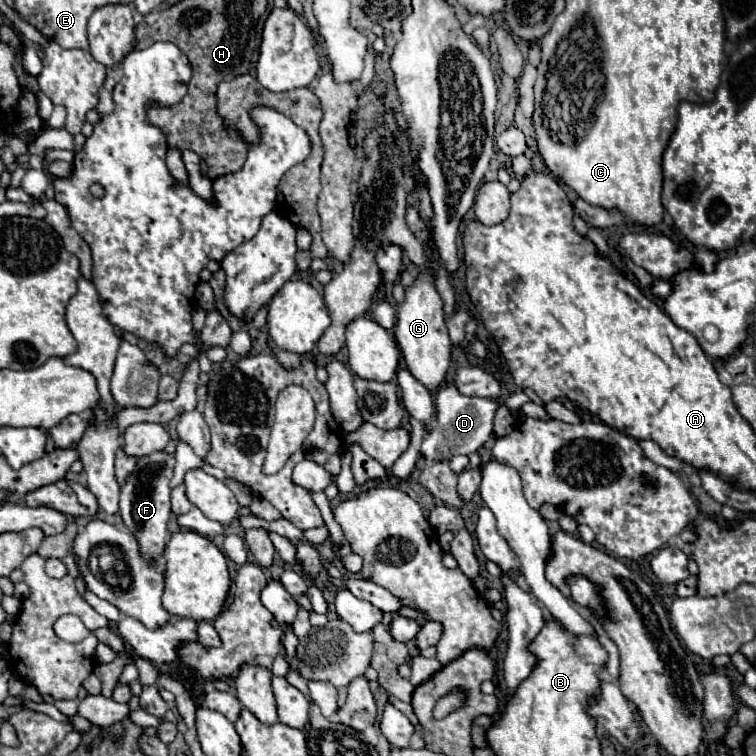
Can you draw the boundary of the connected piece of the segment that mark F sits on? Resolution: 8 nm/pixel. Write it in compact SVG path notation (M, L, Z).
M165 450L153 452L149 456L141 456L137 460L133 474L129 474L125 484L121 486L119 514L121 514L127 530L139 540L139 546L143 548L143 554L149 560L157 560L161 548L169 540L169 532L167 532L167 520L171 514L169 480L173 478L173 468L175 468L175 456L167 454Z

